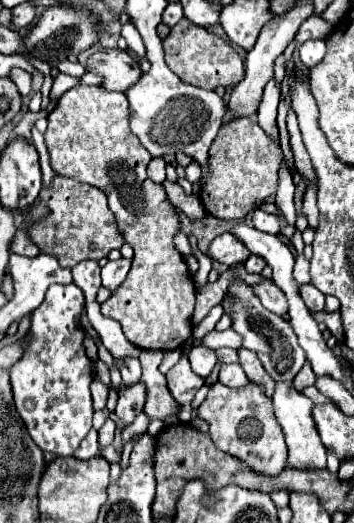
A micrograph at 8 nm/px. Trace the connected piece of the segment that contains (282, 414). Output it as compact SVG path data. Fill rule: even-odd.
M276 382L276 390L272 394L274 412L284 428L286 446L288 446L288 466L292 468L324 468L326 466L326 448L316 432L312 422L312 400L306 398L300 390L294 388L294 382Z

